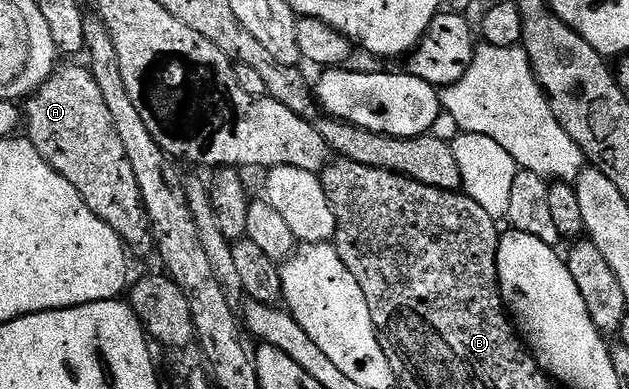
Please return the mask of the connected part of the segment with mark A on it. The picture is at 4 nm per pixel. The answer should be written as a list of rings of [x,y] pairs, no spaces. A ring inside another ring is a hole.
[[[59,66],[54,76],[40,90],[29,96],[24,103],[24,131],[37,151],[80,193],[84,205],[103,219],[122,239],[123,244],[131,252],[138,255],[155,254],[154,234],[150,228],[150,218],[146,205],[140,195],[140,185],[136,181],[136,173],[132,171],[132,161],[128,159],[124,144],[120,141],[120,133],[108,113],[108,104],[100,94],[100,85],[96,85],[96,77],[90,72],[89,66]]]

